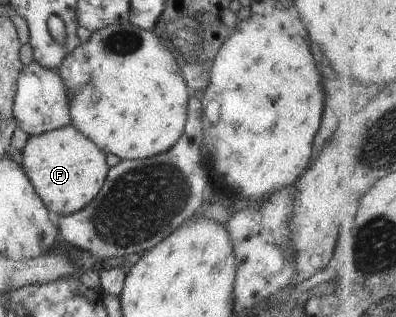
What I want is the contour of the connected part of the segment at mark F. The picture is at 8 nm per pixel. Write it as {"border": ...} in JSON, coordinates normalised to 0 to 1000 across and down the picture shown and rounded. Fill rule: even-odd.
{"border":[[[177,391],[73,429],[51,495],[71,574],[126,678],[139,685],[192,672],[227,640],[263,580],[275,533],[263,483]]]}

